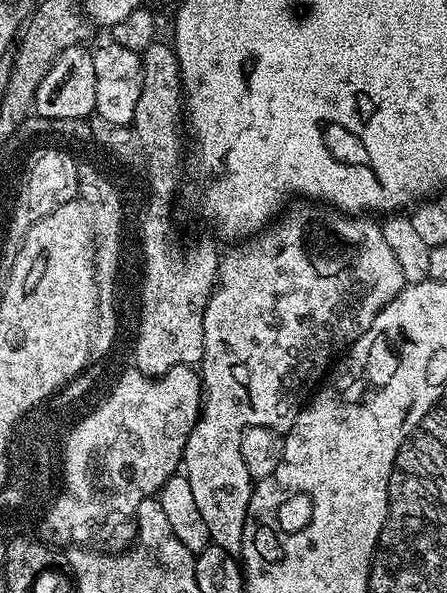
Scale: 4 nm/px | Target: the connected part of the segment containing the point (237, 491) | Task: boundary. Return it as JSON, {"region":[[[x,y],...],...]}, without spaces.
{"region":[[[300,198],[289,203],[283,215],[263,235],[248,242],[253,242],[253,244],[248,244],[245,248],[232,248],[221,260],[219,257],[212,296],[206,301],[203,312],[204,353],[198,365],[202,381],[200,416],[196,420],[190,438],[184,447],[182,472],[188,477],[190,490],[194,494],[194,502],[198,506],[198,511],[202,513],[202,519],[206,521],[209,541],[213,545],[221,547],[222,550],[228,551],[235,558],[239,557],[242,550],[242,534],[246,526],[246,514],[254,487],[250,470],[246,470],[246,462],[242,462],[242,434],[247,428],[254,426],[266,426],[277,430],[291,428],[292,421],[296,419],[309,397],[313,395],[314,389],[325,379],[326,373],[333,367],[338,353],[341,350],[351,348],[355,340],[362,338],[362,334],[366,334],[366,330],[370,330],[374,318],[378,318],[380,311],[406,286],[402,266],[398,266],[398,258],[394,258],[394,250],[390,250],[390,246],[386,243],[383,227],[377,221],[375,224],[372,220],[375,219],[365,218],[360,214],[339,212],[338,209],[329,205]]]}

